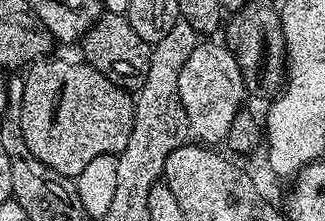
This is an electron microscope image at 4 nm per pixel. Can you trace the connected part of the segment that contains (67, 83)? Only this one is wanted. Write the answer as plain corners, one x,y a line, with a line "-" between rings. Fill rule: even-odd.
51,59
36,60
26,69
27,76
22,77
21,134
25,138
25,146
29,146
31,153
41,158
45,166
57,170
57,174
74,178
81,174
81,170
85,170
88,162
93,162
93,158
117,157
119,152
125,150
133,131
135,102
132,93
90,64
66,64
63,60

